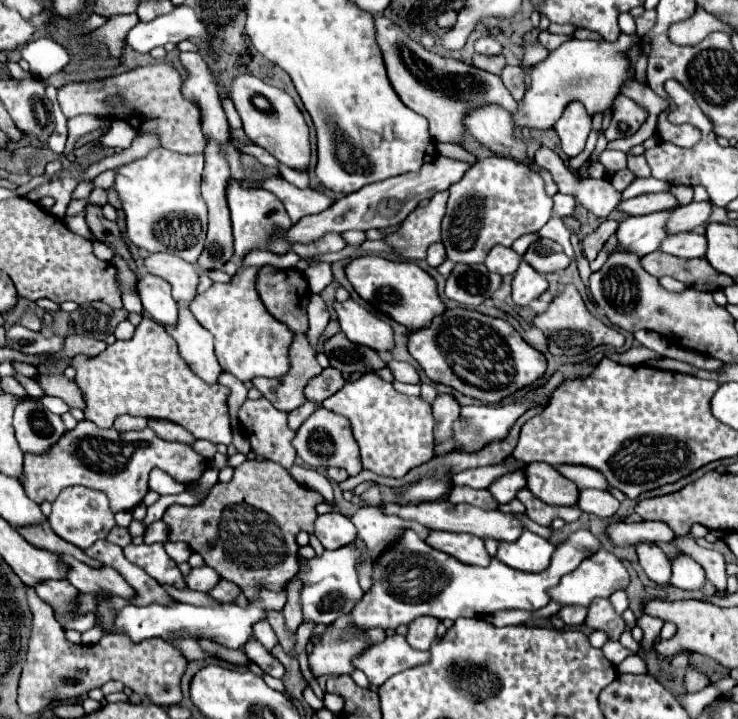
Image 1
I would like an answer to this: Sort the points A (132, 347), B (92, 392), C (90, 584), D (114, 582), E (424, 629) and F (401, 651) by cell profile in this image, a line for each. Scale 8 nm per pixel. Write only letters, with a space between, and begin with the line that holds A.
A B
C D
E
F

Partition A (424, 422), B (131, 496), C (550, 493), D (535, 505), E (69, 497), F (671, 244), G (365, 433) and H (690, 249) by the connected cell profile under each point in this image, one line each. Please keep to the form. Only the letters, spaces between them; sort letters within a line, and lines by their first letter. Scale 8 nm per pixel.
A G
B
C
D
E
F H

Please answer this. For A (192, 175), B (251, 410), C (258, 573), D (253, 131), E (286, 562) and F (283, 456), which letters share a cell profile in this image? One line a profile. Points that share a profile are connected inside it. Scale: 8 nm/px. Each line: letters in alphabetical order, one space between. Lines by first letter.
A
B F
C E
D

